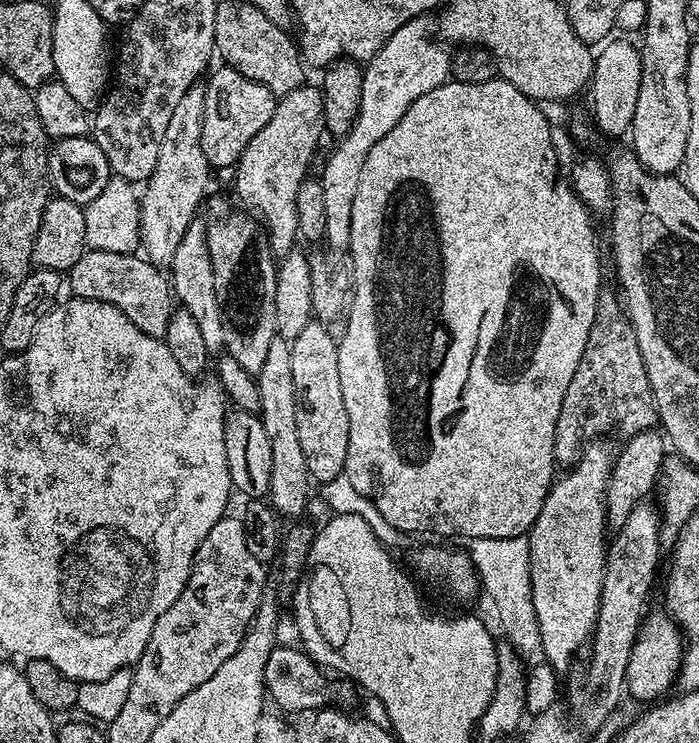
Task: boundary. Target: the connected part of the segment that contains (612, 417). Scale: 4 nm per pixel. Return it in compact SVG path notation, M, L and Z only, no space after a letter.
M601 291L596 303L596 317L592 323L590 338L582 354L582 362L578 362L574 378L570 378L570 386L566 386L566 398L562 398L562 410L558 410L558 426L554 430L554 450L556 463L560 466L575 465L589 444L604 438L600 436L614 431L615 428L621 432L621 437L627 438L639 432L655 429L658 424L656 402L646 374L646 366L642 362L642 350L638 350L638 338L617 293L613 292Z

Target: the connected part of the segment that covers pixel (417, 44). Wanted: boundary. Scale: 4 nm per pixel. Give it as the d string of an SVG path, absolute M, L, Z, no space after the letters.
M416 17L396 30L391 38L363 65L362 106L358 106L358 118L347 134L339 137L336 149L328 156L324 170L318 174L325 190L327 247L334 252L342 252L350 242L350 214L354 214L354 198L358 191L358 181L362 175L362 162L366 154L398 126L402 114L438 86L448 83L452 75L452 57L449 49L439 39L432 40L427 17Z

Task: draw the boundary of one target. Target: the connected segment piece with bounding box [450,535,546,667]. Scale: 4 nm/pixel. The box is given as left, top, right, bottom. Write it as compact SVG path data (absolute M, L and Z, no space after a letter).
M454 535L451 547L465 551L475 566L481 589L488 594L504 632L505 640L521 661L529 667L546 662L541 631L534 611L533 590L530 586L530 546L527 535L514 538L470 538Z

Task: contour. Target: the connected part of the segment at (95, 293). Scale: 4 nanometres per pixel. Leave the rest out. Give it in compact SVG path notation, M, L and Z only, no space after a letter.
M85 250L82 258L66 273L66 284L72 287L71 295L77 300L97 300L114 306L142 334L163 338L166 326L174 311L174 289L169 277L164 276L157 265L152 264L143 255L128 253L110 253L107 250Z

